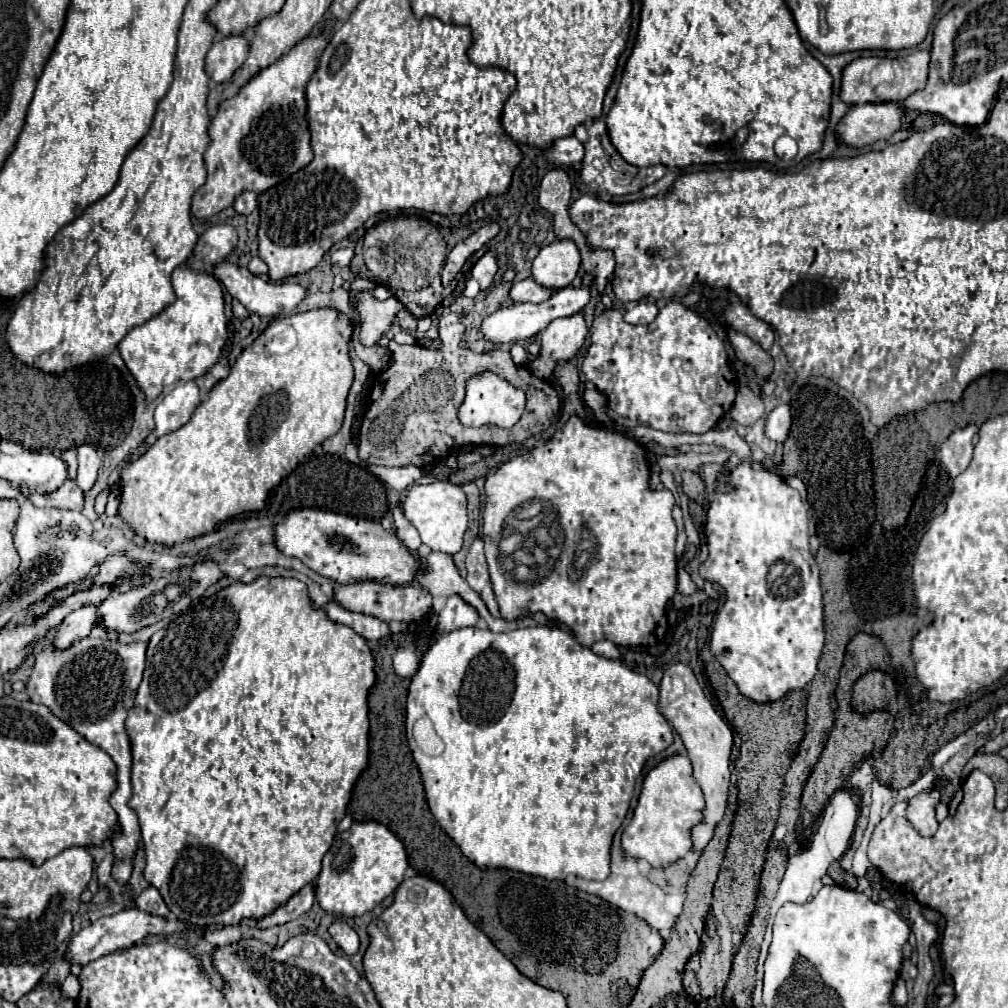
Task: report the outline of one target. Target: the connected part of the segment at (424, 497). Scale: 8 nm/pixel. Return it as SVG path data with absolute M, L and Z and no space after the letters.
M435 481L429 485L413 485L401 501L403 515L415 525L421 541L431 551L455 555L463 545L463 533L467 529L467 497L459 485L449 481Z

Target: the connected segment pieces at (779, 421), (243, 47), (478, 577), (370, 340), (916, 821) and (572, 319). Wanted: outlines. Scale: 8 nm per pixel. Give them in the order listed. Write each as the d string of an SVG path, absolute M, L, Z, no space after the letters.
M777 405L765 423L765 435L777 443L783 443L791 429L791 407L789 405Z
M227 35L213 43L207 53L205 71L215 83L229 81L249 55L249 41L243 35Z
M481 539L473 541L465 563L467 563L467 583L471 585L471 589L475 589L479 593L479 597L487 605L489 613L493 617L499 617L499 609L497 609L497 601L495 601L493 587L491 587L491 581L489 581L489 571L487 571Z
M361 291L355 295L355 309L361 319L359 339L363 345L375 345L381 335L393 325L401 303L391 297L387 301L377 301L369 291Z
M931 789L915 795L907 803L905 817L913 829L917 829L923 837L931 837L937 831L937 819L935 819L935 807L941 803L941 791Z
M581 313L553 319L547 329L541 331L541 353L527 365L527 369L539 379L549 379L561 361L575 357L585 343L585 337L587 325Z

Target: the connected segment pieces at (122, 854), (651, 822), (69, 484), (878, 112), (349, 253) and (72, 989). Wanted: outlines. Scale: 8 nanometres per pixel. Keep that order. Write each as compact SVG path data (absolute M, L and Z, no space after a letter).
M91 637L73 643L65 651L55 651L53 645L49 645L35 655L35 665L27 683L27 695L31 701L47 705L87 741L105 749L117 765L117 789L111 795L111 807L117 811L121 827L121 835L113 839L115 855L119 859L119 865L113 867L113 877L119 881L127 881L131 877L133 853L137 851L137 841L141 837L137 815L127 803L131 799L131 745L125 733L125 717L143 677L145 649L145 643L121 645L115 639L103 641Z
M675 753L647 771L641 783L641 795L631 823L625 827L621 843L629 857L647 859L653 867L667 867L685 857L691 847L691 827L701 821L703 793L691 775L691 763L685 753Z
M67 479L49 499L47 495L37 495L37 493L27 493L27 497L37 505L37 507L61 507L61 509L75 509L81 511L85 505L85 495L79 489L79 485L73 479Z
M863 103L855 105L837 125L837 135L843 145L867 147L877 141L887 141L901 129L905 109L899 103Z
M341 247L341 249L335 249L331 253L331 265L333 267L345 267L349 265L353 259L353 249L351 247Z
M69 975L69 977L63 981L61 989L63 989L63 995L65 995L65 997L77 999L77 995L79 995L79 991L81 991L81 983L79 983L79 977L77 977L77 975Z

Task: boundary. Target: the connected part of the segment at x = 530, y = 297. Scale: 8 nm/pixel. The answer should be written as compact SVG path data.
M523 279L513 283L509 297L513 303L543 303L551 297L553 293L547 293L547 289L535 285L533 279Z

